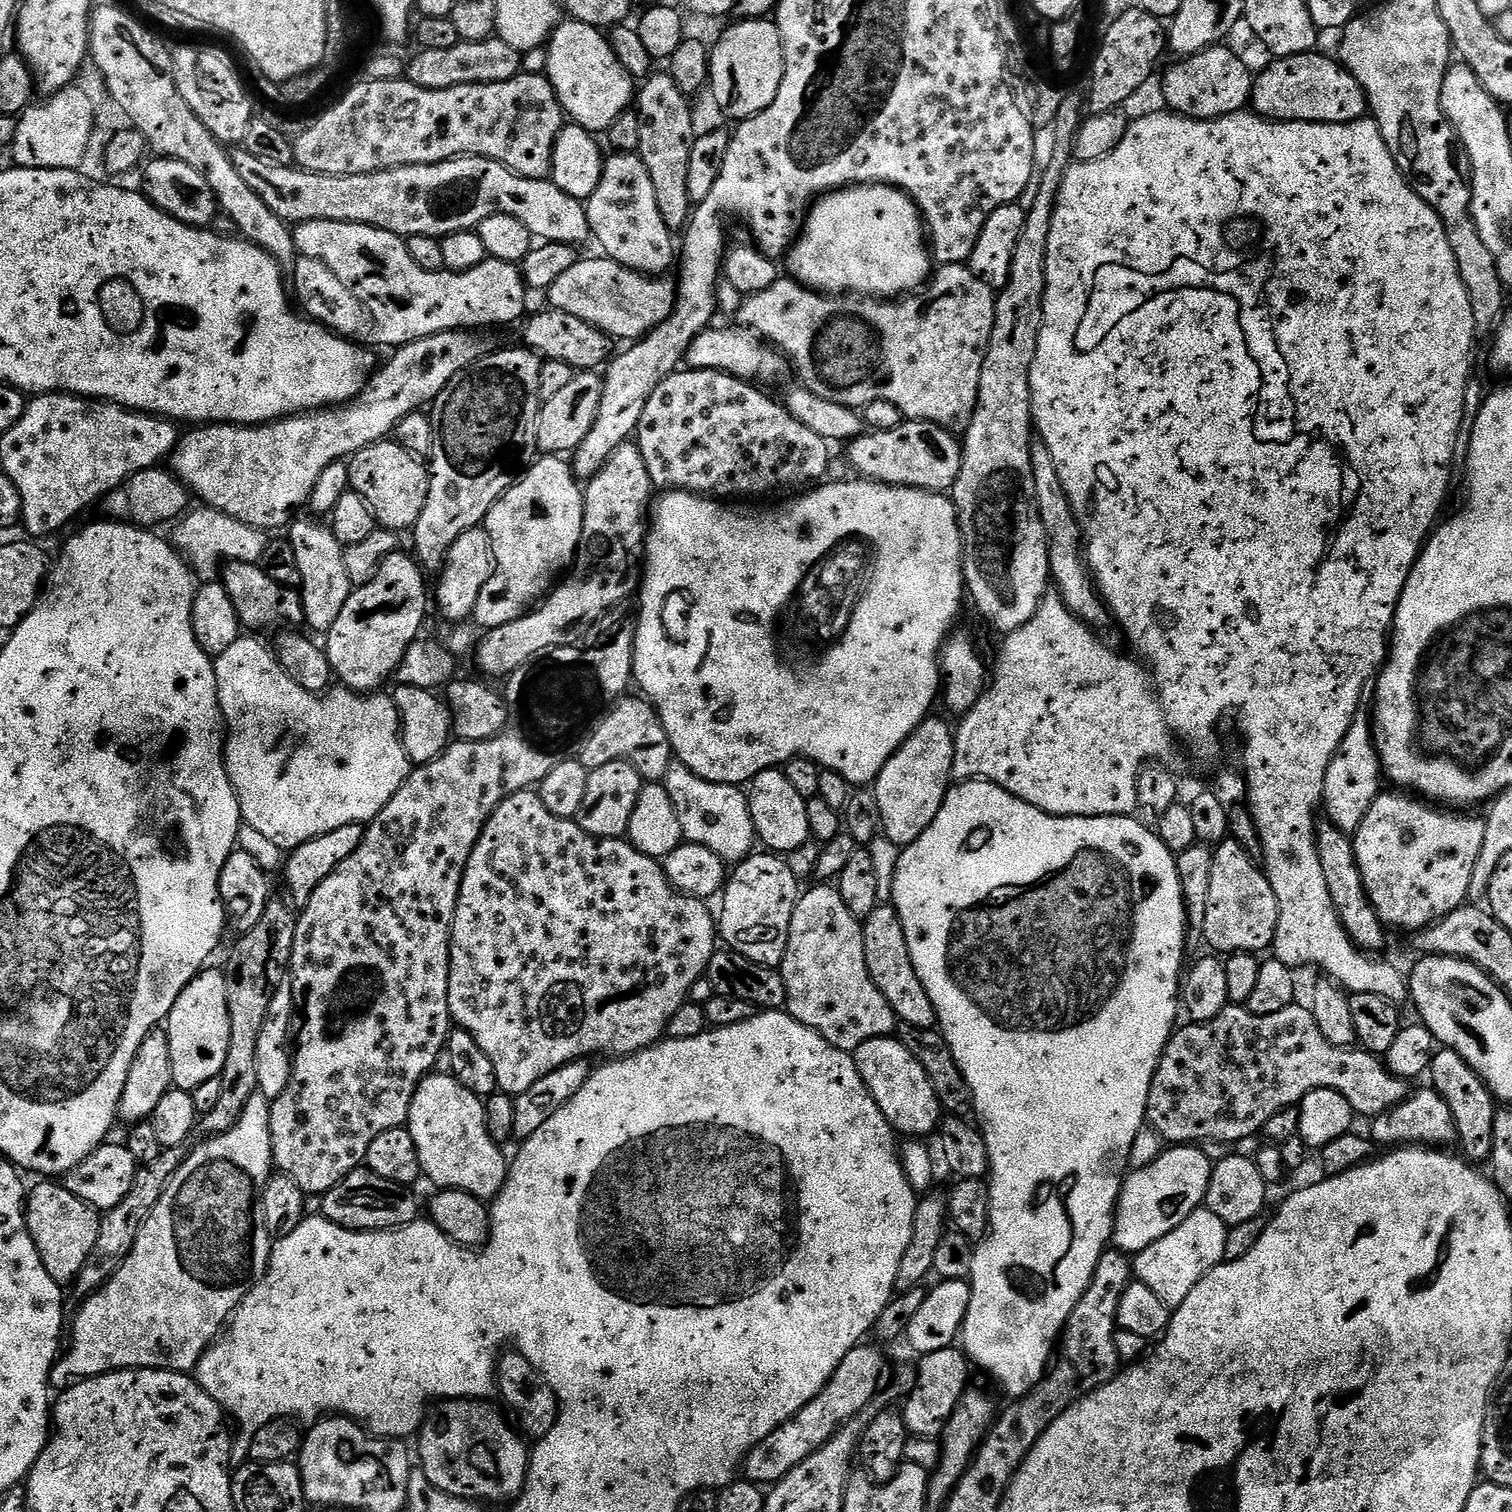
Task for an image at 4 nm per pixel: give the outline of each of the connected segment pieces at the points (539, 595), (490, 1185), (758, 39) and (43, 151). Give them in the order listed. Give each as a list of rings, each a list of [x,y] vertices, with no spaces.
[[[541,455],[511,490],[501,496],[500,501],[488,511],[482,525],[490,534],[496,569],[490,582],[482,586],[482,594],[478,594],[478,606],[474,606],[471,614],[471,619],[476,620],[480,630],[506,626],[523,616],[537,602],[543,601],[575,561],[583,525],[584,494],[581,481],[572,471],[571,463],[560,456]]]
[[[429,1074],[424,1077],[414,1090],[414,1098],[410,1102],[410,1114],[406,1125],[410,1138],[414,1138],[414,1146],[418,1146],[418,1162],[420,1171],[425,1177],[429,1176],[437,1185],[437,1189],[453,1188],[462,1190],[466,1194],[474,1194],[479,1200],[491,1202],[503,1190],[508,1180],[510,1167],[509,1157],[504,1157],[505,1149],[490,1138],[486,1126],[486,1114],[484,1113],[485,1101],[475,1096],[462,1082],[458,1082],[455,1076],[445,1074],[436,1076]]]
[[[771,19],[736,20],[710,48],[708,79],[712,100],[732,119],[732,122],[757,116],[774,98],[784,77],[782,38]]]
[[[77,86],[63,88],[53,96],[33,102],[18,117],[18,134],[10,146],[11,163],[18,168],[75,168],[88,156],[92,131],[96,128],[96,108]]]

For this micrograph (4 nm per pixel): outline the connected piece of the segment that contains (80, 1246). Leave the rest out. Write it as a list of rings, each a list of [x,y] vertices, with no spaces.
[[[40,1183],[44,1184],[36,1184],[33,1188],[31,1185],[26,1196],[30,1238],[34,1238],[34,1246],[42,1258],[42,1266],[46,1266],[46,1274],[61,1286],[68,1286],[75,1281],[82,1266],[86,1266],[86,1258],[90,1258],[90,1250],[94,1250],[94,1242],[98,1242],[101,1213],[82,1202],[82,1198],[70,1194],[63,1183]]]

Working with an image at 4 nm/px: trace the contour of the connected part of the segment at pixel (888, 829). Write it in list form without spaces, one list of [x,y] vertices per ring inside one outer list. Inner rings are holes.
[[[929,718],[921,722],[902,742],[902,746],[882,766],[878,778],[874,781],[874,793],[878,802],[880,828],[882,836],[897,845],[901,850],[913,844],[938,818],[942,802],[953,783],[954,746],[956,738],[953,725],[944,720]]]

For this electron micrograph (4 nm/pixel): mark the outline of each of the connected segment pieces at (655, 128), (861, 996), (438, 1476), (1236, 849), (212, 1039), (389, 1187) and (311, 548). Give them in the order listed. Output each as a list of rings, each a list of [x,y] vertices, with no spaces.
[[[664,70],[653,71],[638,88],[638,111],[642,122],[642,142],[638,155],[646,170],[650,170],[650,182],[654,182],[654,198],[658,198],[658,214],[662,214],[662,222],[666,222],[666,226],[673,230],[683,229],[694,211],[688,189],[690,150],[694,150],[698,135],[696,120],[692,117],[692,103],[687,94],[678,90],[678,82],[674,82],[674,78]]]
[[[816,887],[820,888],[810,889],[796,901],[786,954],[778,965],[786,982],[786,1011],[838,1050],[851,1054],[870,1038],[892,1036],[898,1021],[870,978],[861,921],[846,908],[835,887]]]
[[[479,1399],[437,1403],[433,1407],[436,1409],[425,1415],[424,1425],[418,1429],[418,1464],[428,1481],[447,1496],[483,1502],[488,1506],[507,1505],[523,1493],[528,1477],[530,1448],[525,1437],[500,1417],[501,1409],[491,1408],[490,1405]]]
[[[1230,838],[1215,845],[1212,857],[1214,870],[1210,870],[1210,899],[1206,901],[1203,943],[1208,943],[1216,954],[1267,953],[1276,937],[1280,915],[1278,898],[1274,898],[1265,869]]]
[[[209,967],[195,976],[178,994],[178,1002],[170,1010],[166,1021],[166,1031],[170,1042],[170,1070],[172,1071],[172,1083],[183,1092],[192,1092],[202,1082],[210,1082],[219,1077],[222,1065],[226,1063],[226,1050],[230,1050],[230,1010],[226,1006],[226,990],[228,978],[223,971]]]
[[[361,1166],[346,1174],[338,1186],[323,1195],[323,1216],[330,1222],[351,1232],[387,1232],[393,1228],[405,1228],[422,1216],[422,1204],[416,1201],[413,1189],[406,1184],[386,1182],[378,1178],[367,1166]]]
[[[316,518],[311,519],[297,519],[287,529],[286,539],[294,546],[294,558],[298,558],[298,591],[300,601],[304,603],[304,624],[320,634],[326,634],[330,626],[338,622],[338,614],[342,614],[342,606],[346,606],[346,598],[350,598],[354,589],[350,582],[350,574],[346,574],[345,545],[338,542],[327,523]]]

